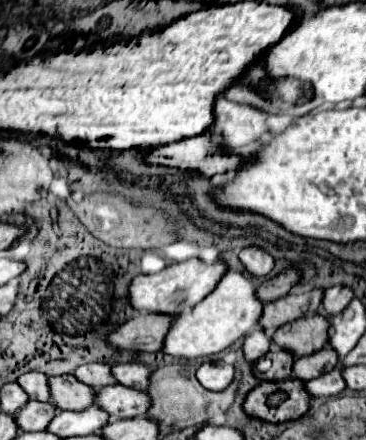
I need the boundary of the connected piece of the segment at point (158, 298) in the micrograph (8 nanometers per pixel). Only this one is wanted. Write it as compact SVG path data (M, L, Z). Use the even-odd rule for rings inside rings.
M188 259L184 263L174 263L156 275L136 275L128 287L128 299L136 311L162 313L162 315L174 317L184 309L192 309L208 293L212 293L212 289L216 287L216 281L220 281L224 273L226 273L226 265L222 261L206 265L200 259Z

